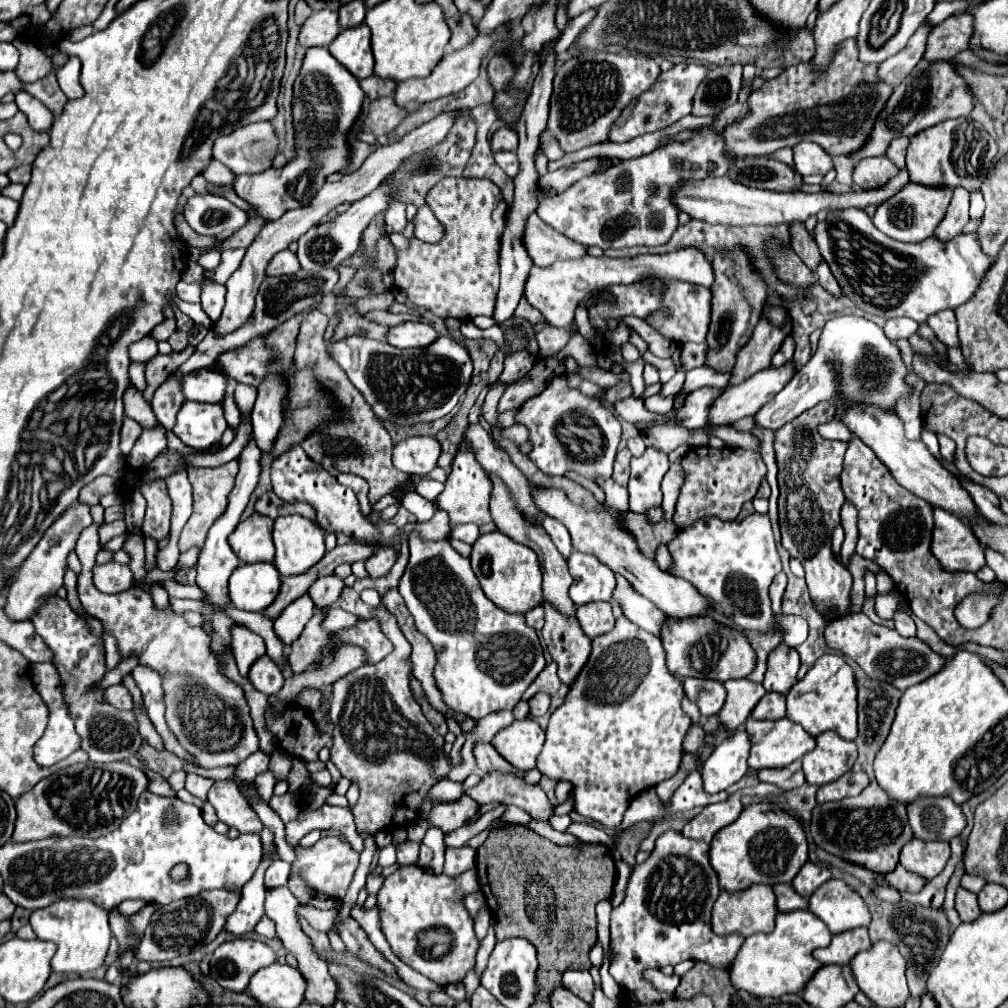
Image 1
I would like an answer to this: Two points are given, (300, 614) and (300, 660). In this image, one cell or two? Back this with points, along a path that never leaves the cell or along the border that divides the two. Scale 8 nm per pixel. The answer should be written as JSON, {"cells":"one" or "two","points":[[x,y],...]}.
{"cells":"two","points":[[289,651],[317,609]]}

